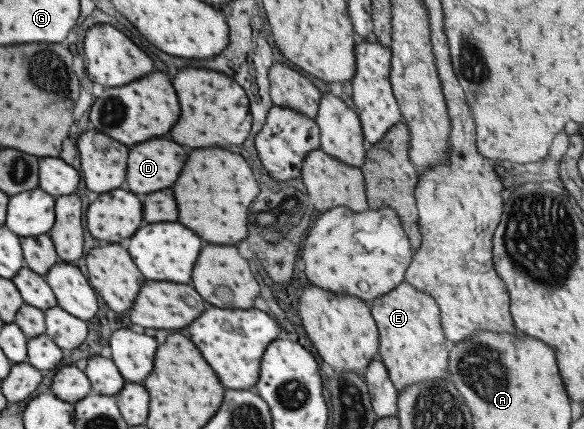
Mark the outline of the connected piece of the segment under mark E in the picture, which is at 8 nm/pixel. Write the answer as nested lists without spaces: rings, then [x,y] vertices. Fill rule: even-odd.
[[[402,281],[391,291],[376,297],[369,304],[369,311],[377,327],[377,344],[379,345],[377,356],[382,360],[388,372],[388,378],[396,388],[396,393],[416,382],[446,378],[450,345],[444,337],[442,327],[440,327],[438,307],[436,307],[436,303],[434,303],[434,299],[430,295],[417,291],[410,284]]]

